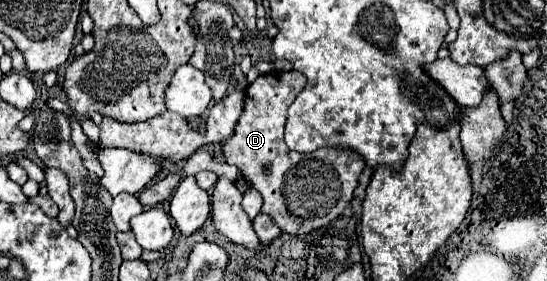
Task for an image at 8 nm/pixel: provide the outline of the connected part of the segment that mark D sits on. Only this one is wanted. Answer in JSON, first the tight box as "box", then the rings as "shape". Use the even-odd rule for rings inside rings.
{"box":[222,71,364,235],"shape":[[[274,71],[260,75],[246,89],[246,105],[240,115],[234,135],[222,147],[226,163],[240,169],[248,187],[262,195],[262,211],[288,235],[308,235],[332,223],[352,201],[358,177],[364,171],[364,161],[348,149],[318,149],[312,153],[290,151],[284,143],[286,111],[304,89],[306,79],[300,71]]]}

